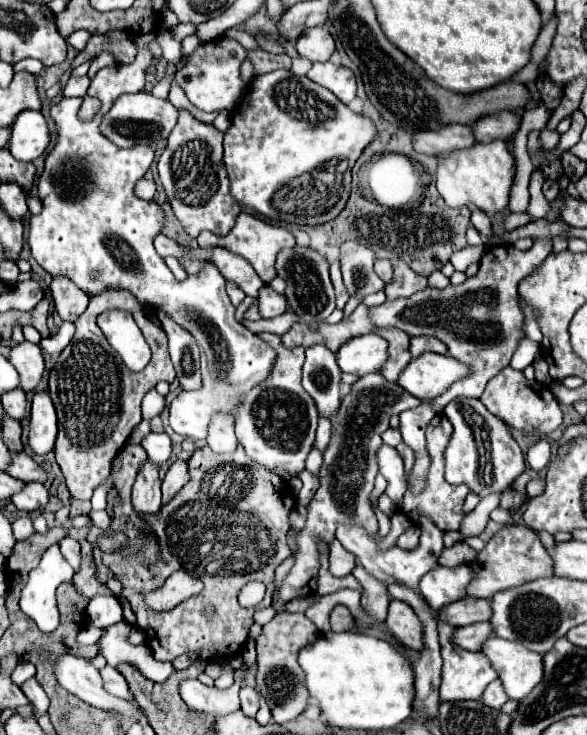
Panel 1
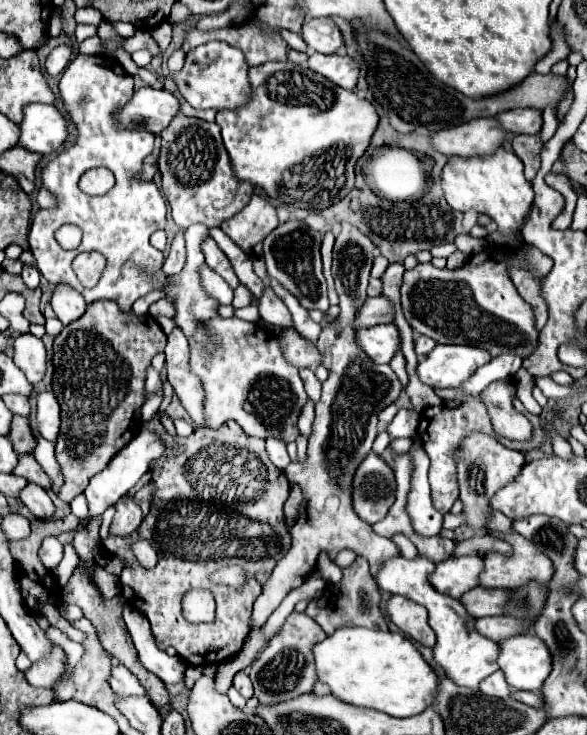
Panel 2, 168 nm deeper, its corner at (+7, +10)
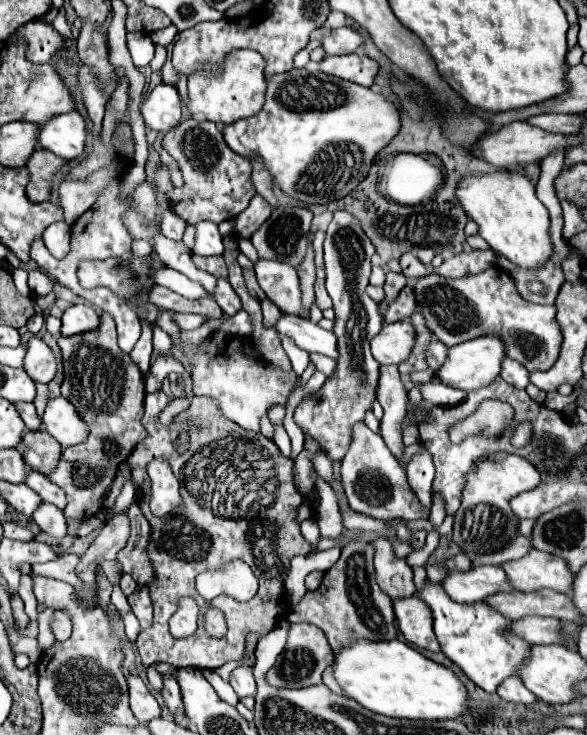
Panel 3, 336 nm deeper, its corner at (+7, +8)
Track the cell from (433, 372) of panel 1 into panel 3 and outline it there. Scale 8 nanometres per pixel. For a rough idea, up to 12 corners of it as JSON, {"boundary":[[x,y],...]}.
{"boundary":[[493,334],[449,348],[437,376],[475,390],[499,376],[505,348]]}

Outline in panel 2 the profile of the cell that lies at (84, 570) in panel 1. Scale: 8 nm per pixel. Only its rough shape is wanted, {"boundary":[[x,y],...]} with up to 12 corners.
{"boundary":[[83,572],[63,588],[95,626],[101,646],[139,678],[157,708],[169,706],[163,682],[141,666],[121,620],[118,595],[101,600]]}

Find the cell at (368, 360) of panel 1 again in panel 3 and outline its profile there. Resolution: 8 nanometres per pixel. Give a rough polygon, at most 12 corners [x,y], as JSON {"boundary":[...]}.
{"boundary":[[409,322],[385,324],[371,340],[379,364],[401,364],[413,346]]}

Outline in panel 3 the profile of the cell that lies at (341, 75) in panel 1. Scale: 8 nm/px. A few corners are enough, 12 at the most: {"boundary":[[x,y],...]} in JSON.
{"boundary":[[365,54],[325,56],[319,70],[371,86],[377,62]]}

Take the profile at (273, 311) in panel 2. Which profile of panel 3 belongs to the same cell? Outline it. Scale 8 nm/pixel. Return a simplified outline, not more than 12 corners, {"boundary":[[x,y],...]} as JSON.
{"boundary":[[281,314],[275,330],[307,352],[337,360],[337,338],[311,320]]}

